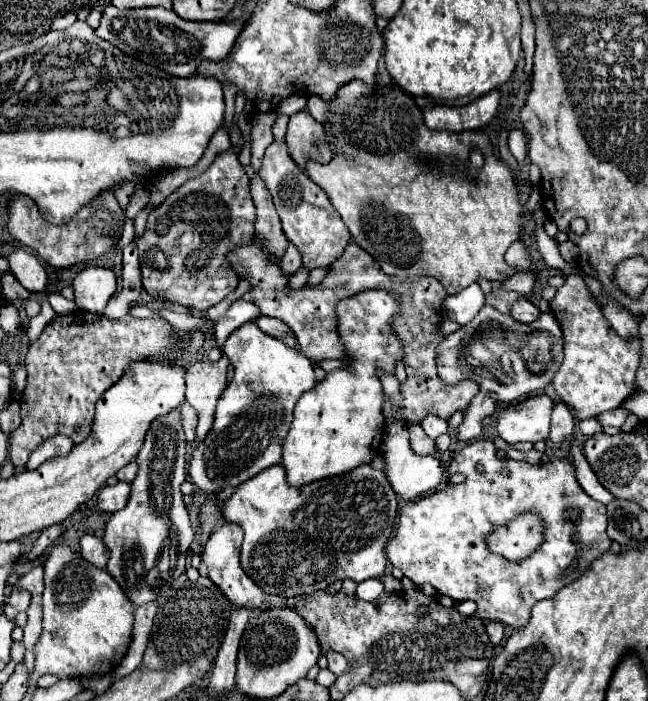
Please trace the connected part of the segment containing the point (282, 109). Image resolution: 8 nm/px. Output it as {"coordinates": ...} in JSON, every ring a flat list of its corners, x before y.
{"coordinates":[[292,95,292,97,286,97,286,99,280,103,278,113,290,115,290,113,302,111,304,107,306,107,306,95]]}

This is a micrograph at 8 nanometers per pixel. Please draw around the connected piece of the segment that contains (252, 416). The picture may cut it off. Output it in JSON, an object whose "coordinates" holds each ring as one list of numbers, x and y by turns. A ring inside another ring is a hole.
{"coordinates":[[256,323,232,331,224,355,234,365,234,379,224,389,210,433,196,445,188,461,188,477,202,493,232,491,256,477,282,457,282,443,292,425,292,411,302,393,316,385,310,359,276,337,262,333]]}

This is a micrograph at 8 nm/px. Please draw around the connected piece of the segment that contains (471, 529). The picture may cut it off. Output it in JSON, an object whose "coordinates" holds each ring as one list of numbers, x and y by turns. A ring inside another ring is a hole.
{"coordinates":[[474,439,470,441,460,453,456,453,448,465,448,473,468,473,464,483,458,485,446,485,440,491,432,493,432,497,424,497,420,501,414,501,410,505,404,505,398,519,398,531,386,545,386,557,388,561,400,569,408,579,412,579,416,585,430,583,436,587,438,593,452,597,454,601,476,601,478,605,478,617,484,621,500,621,504,625,510,625,512,629,520,629,528,625,532,607,542,599,552,599,564,585,568,585,578,573,588,569,588,565,606,553,610,549,610,537,606,535,606,507,592,497,584,493,580,483,576,481,576,467,568,459,552,459,548,463,526,463,526,461,514,461,514,459,502,459,504,463,498,463,492,469,492,459,496,457,496,449,486,439],[482,463,482,473,476,471,476,465],[568,509,578,509,578,519,570,521,566,517],[520,513,536,513,544,521,544,541,540,543,540,549,532,553,532,557,526,557,526,561,508,561,506,557,500,557,488,549,488,533,492,529,506,525,512,521,512,517,518,517],[578,533,582,547,578,549,572,543,572,535],[580,557,580,565,576,567,576,573,566,573,566,569,572,565,572,561]]}

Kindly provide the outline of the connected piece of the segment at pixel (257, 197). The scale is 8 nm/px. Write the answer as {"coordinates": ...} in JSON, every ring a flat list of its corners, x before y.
{"coordinates":[[258,173,250,181,250,195,256,207,256,237,268,245,268,249,274,253,274,259,280,259,288,247,288,239,274,209,272,195,268,193,268,187]]}

